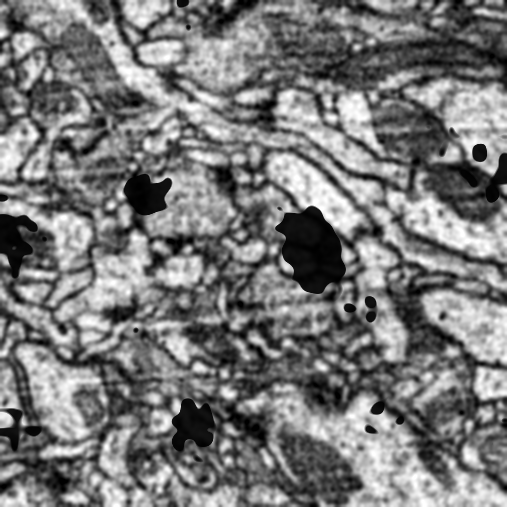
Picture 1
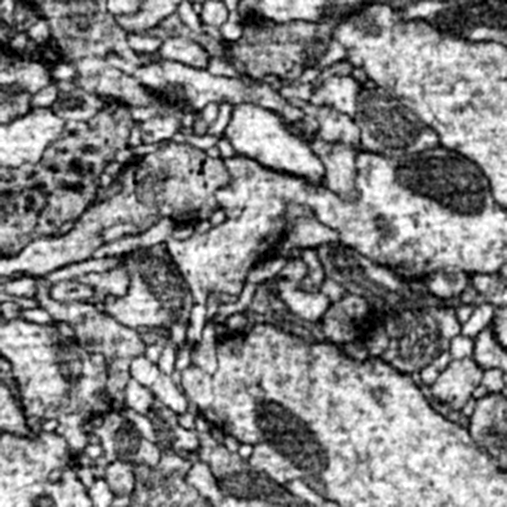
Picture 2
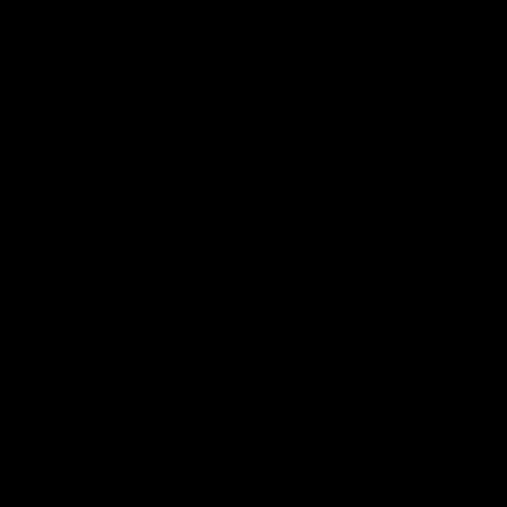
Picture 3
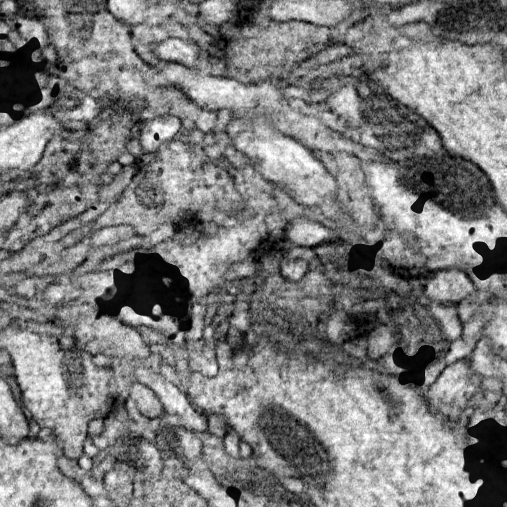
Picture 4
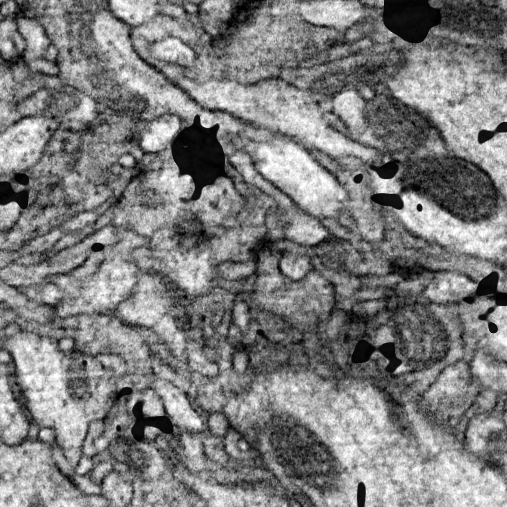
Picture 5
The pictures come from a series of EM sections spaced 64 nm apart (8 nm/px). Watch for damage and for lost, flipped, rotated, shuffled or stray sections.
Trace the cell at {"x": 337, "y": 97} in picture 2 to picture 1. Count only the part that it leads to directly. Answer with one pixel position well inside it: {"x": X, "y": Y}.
{"x": 357, "y": 120}

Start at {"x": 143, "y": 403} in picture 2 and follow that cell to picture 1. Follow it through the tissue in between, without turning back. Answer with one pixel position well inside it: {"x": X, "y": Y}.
{"x": 161, "y": 422}

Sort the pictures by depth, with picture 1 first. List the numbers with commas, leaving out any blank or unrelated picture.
1, 5, 4, 2

